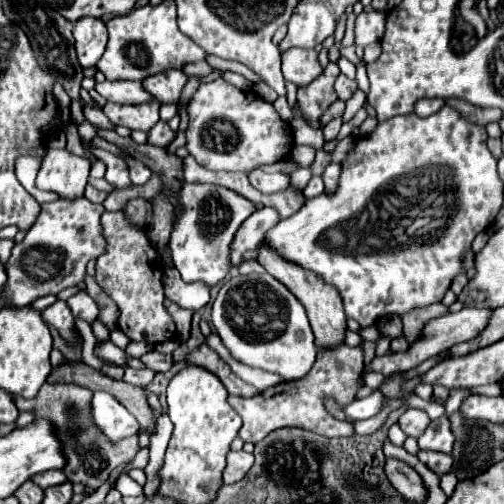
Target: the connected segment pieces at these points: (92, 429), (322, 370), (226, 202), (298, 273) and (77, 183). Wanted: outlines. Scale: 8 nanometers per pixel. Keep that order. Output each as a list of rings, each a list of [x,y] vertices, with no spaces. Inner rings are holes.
[[[44,384],[42,390],[38,392],[36,398],[24,400],[24,398],[14,398],[20,410],[32,408],[36,410],[36,418],[48,418],[56,430],[60,440],[64,442],[64,452],[68,458],[68,464],[64,468],[64,474],[68,476],[70,482],[82,482],[84,486],[92,486],[94,490],[104,484],[110,476],[110,472],[124,464],[130,462],[136,452],[138,452],[138,438],[126,438],[120,444],[110,444],[106,436],[92,424],[92,414],[90,414],[90,400],[92,392],[88,388],[76,386],[76,384]]]
[[[346,344],[334,350],[318,350],[312,370],[308,372],[306,378],[296,380],[296,382],[282,382],[274,388],[268,388],[252,398],[240,398],[240,396],[228,396],[230,406],[240,414],[242,418],[242,428],[240,428],[240,438],[244,442],[260,442],[268,436],[268,432],[294,426],[294,428],[306,428],[310,432],[318,432],[328,438],[340,438],[340,436],[352,436],[352,424],[340,422],[332,418],[322,404],[324,396],[336,398],[342,406],[350,404],[360,390],[360,372],[364,369],[363,349],[361,346],[350,347]]]
[[[184,184],[178,196],[166,190],[172,204],[176,204],[174,230],[170,236],[170,250],[176,270],[184,282],[204,282],[210,288],[226,278],[230,272],[230,244],[240,228],[240,224],[254,212],[254,204],[240,194],[214,186],[214,184]],[[178,204],[184,206],[182,216],[178,216]]]
[[[260,244],[258,248],[258,262],[266,268],[268,274],[272,274],[276,280],[280,280],[306,308],[312,332],[316,336],[316,346],[318,348],[336,348],[338,344],[344,342],[344,330],[346,330],[346,314],[342,306],[342,296],[338,296],[338,290],[332,284],[326,284],[318,274],[306,272],[304,268],[298,268],[296,264],[290,264],[276,252],[270,252],[266,244]]]
[[[48,148],[36,178],[36,186],[40,190],[56,192],[62,200],[76,200],[84,196],[88,172],[90,162],[86,158],[74,156],[68,150]]]

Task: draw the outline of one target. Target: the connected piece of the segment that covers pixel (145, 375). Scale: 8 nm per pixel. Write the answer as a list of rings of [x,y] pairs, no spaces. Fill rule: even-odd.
[[[128,366],[128,368],[126,368],[126,374],[124,374],[124,382],[146,388],[146,386],[152,382],[154,374],[156,374],[156,372],[152,372],[150,368],[146,368],[146,370],[134,370],[134,368]]]

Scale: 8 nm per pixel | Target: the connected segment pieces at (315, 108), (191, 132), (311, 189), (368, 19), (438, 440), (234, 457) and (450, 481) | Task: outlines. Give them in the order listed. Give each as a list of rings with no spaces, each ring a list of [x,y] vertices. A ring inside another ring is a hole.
[[[330,60],[318,78],[314,78],[310,84],[298,88],[298,102],[308,120],[316,122],[322,116],[322,112],[338,98],[334,92],[334,82],[336,82],[338,74],[340,74],[338,64]]]
[[[218,78],[208,84],[200,84],[196,94],[188,102],[188,130],[186,130],[186,148],[208,170],[226,170],[226,172],[252,172],[260,164],[274,164],[288,156],[294,140],[290,126],[278,116],[274,106],[258,96],[242,92]]]
[[[312,177],[309,184],[304,188],[303,194],[306,198],[314,198],[314,196],[318,196],[318,194],[322,194],[324,192],[324,185],[322,185],[321,177]]]
[[[360,12],[354,28],[354,46],[366,48],[368,44],[381,40],[385,32],[386,16],[379,12]]]
[[[446,416],[434,420],[426,428],[426,432],[422,434],[422,438],[418,438],[418,446],[420,446],[420,450],[436,450],[436,452],[452,454],[454,434],[450,430],[450,420]]]
[[[240,450],[240,452],[228,452],[228,466],[224,470],[224,484],[234,484],[246,476],[246,472],[252,468],[254,456]]]
[[[448,472],[448,474],[440,476],[440,488],[446,492],[446,496],[450,496],[454,492],[456,484],[458,484],[458,478],[454,476],[454,472]]]

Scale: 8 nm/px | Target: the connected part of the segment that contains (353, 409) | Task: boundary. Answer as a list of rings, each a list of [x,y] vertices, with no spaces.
[[[372,392],[368,398],[354,400],[350,406],[344,408],[344,412],[352,420],[366,420],[366,418],[372,418],[374,414],[378,414],[384,406],[386,406],[386,398],[382,396],[382,392]]]

